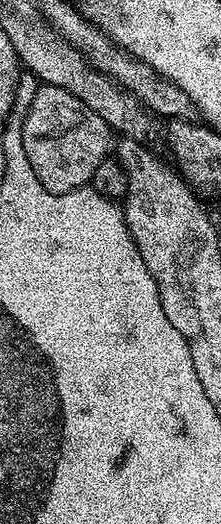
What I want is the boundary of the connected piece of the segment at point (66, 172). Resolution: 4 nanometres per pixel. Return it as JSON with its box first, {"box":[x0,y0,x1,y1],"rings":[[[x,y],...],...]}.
{"box":[18,84,114,196],"rings":[[[49,84],[37,89],[28,104],[24,125],[20,124],[18,130],[22,134],[22,146],[26,148],[30,166],[33,171],[42,172],[38,174],[40,186],[53,196],[66,196],[79,188],[89,187],[94,178],[94,170],[98,170],[98,162],[109,159],[110,149],[114,144],[112,129],[102,118],[98,118],[98,114],[94,114],[94,110],[90,110],[90,106],[86,106],[86,102],[78,102],[74,94]]]}

